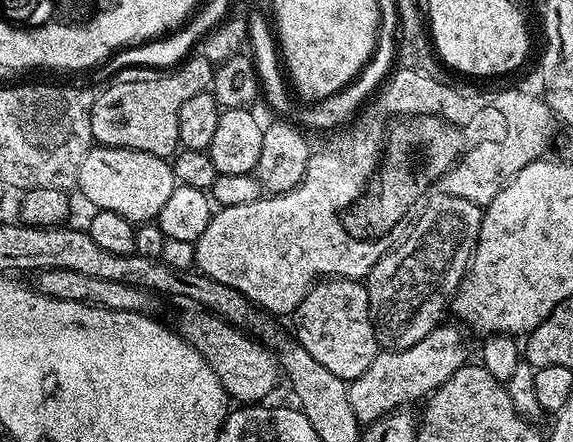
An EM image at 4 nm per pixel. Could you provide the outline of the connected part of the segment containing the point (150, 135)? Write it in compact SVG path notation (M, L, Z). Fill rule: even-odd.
M190 54L171 68L127 68L96 93L91 110L91 134L98 145L130 148L172 157L178 151L179 110L183 102L206 91L213 83L215 64L204 54Z

